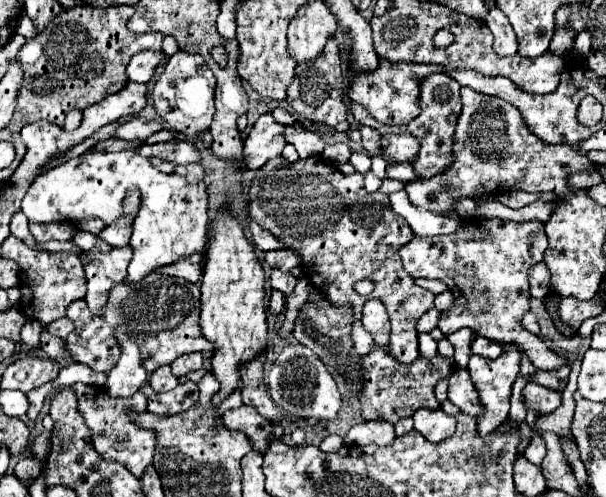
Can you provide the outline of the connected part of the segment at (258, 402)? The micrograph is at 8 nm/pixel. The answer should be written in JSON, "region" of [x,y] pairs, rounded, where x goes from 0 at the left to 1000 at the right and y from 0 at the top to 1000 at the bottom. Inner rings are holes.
{"region":[[[429,714],[426,722],[399,734],[399,803],[406,815],[416,815],[426,823],[426,831],[432,839],[439,839],[442,847],[455,847],[465,843],[462,823],[449,811],[442,787],[439,787],[439,771],[436,771],[436,751],[432,751],[432,730],[436,730],[436,714]]]}

